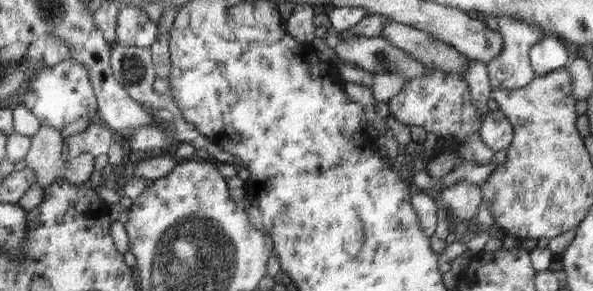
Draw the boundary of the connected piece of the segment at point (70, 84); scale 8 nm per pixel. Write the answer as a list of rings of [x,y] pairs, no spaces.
[[[69,58],[38,71],[38,76],[30,81],[28,91],[24,94],[24,105],[32,111],[43,126],[62,130],[80,117],[89,120],[95,118],[97,94],[94,93],[88,70]]]

